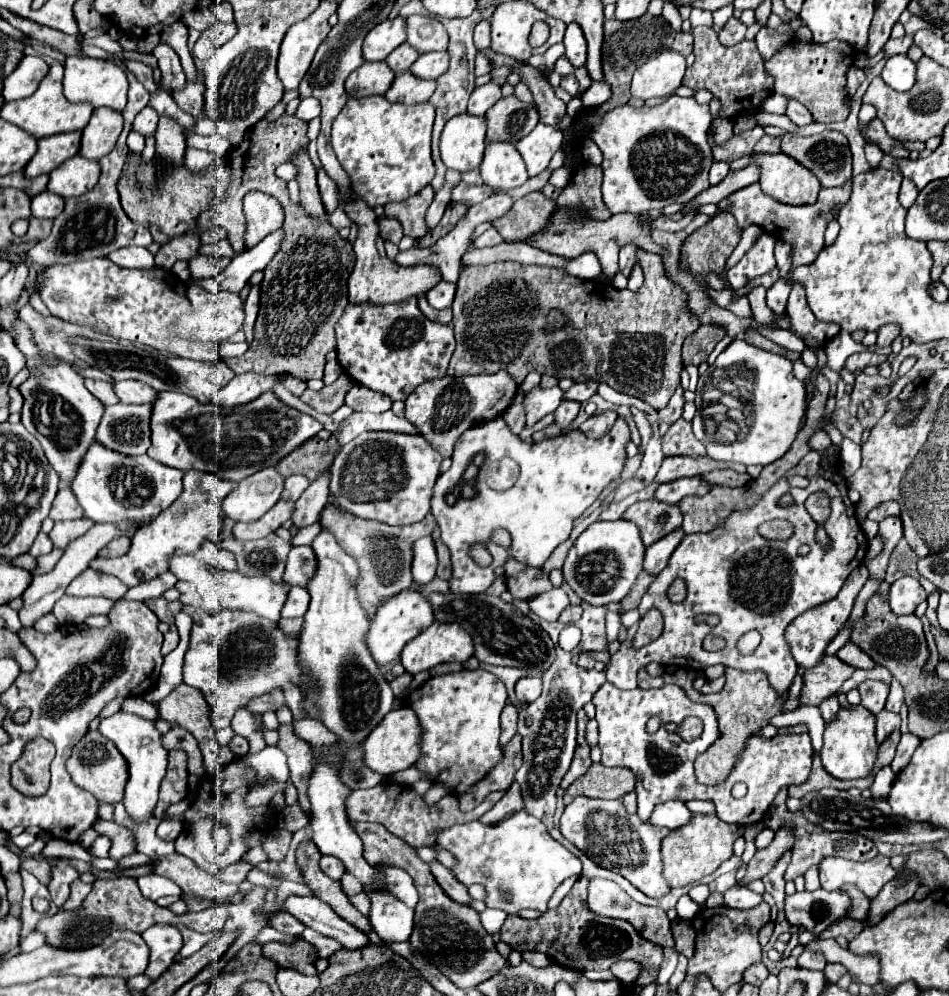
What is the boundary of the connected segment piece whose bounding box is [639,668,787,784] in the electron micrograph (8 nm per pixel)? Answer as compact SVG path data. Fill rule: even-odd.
M645 668L639 670L639 688L661 688L665 684L677 684L679 688L685 690L687 698L691 698L693 702L703 702L709 704L719 718L719 730L721 730L721 738L715 740L697 760L695 760L695 774L697 780L701 784L719 784L721 780L727 778L727 774L731 772L737 754L743 750L743 744L749 736L757 734L763 726L769 724L769 718L781 712L781 706L787 698L787 694L779 696L775 694L775 690L769 686L767 676L763 672L741 672L735 668L727 668L725 672L725 686L721 692L715 694L701 694L697 690L693 690L693 680L695 680L695 672L693 670L677 670L675 674L661 674L661 676L649 676L645 672Z

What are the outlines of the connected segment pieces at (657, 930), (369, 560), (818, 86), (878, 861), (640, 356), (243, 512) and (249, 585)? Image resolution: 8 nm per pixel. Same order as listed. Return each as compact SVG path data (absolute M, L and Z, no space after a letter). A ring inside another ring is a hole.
M591 880L589 884L589 898L587 898L589 910L593 910L595 914L601 916L609 916L609 918L621 918L627 920L635 926L635 930L639 930L639 934L659 946L673 946L673 936L671 936L671 920L667 918L665 910L660 907L646 906L635 902L629 898L629 894L625 894L615 882L611 880Z
M327 504L323 508L319 524L327 526L327 530L331 530L331 534L337 538L339 546L343 546L343 550L357 560L359 582L357 582L355 590L359 594L359 602L361 602L363 610L367 610L367 614L371 618L383 598L391 598L413 584L411 546L415 544L415 540L419 540L423 536L431 536L431 532L437 526L433 514L427 514L421 522L411 524L411 526L387 526L381 522L371 522L371 520L353 516L351 512L345 512L343 508L339 508L335 504Z
M793 40L785 44L771 60L767 60L765 68L775 80L775 92L787 98L797 98L811 112L815 122L831 124L849 116L849 108L843 104L843 86L845 72L855 62L855 58L855 50L839 40L827 44L801 44Z
M875 856L867 862L851 862L843 858L823 858L819 864L821 886L825 890L841 888L843 884L857 886L870 900L877 897L882 887L897 875L889 866L889 858Z
M643 248L636 255L644 273L643 286L637 292L581 280L561 268L519 266L517 262L497 262L489 264L487 272L459 276L453 302L457 350L447 374L507 370L521 384L529 372L537 370L559 380L597 380L661 410L679 384L681 344L699 328L699 322L687 312L681 288L667 280L661 258ZM551 308L561 308L571 324L555 334L543 334L543 314Z
M263 468L245 480L223 500L223 512L233 522L255 522L281 498L283 478L275 468Z
M173 556L171 558L171 572L179 580L187 580L193 586L197 586L197 594L203 606L199 606L201 612L215 614L221 608L227 610L243 610L243 612L255 612L261 618L267 618L271 622L279 622L281 618L281 608L285 604L289 586L283 582L271 582L271 578L261 578L261 576L241 576L239 572L227 572L227 570L215 570L193 556Z

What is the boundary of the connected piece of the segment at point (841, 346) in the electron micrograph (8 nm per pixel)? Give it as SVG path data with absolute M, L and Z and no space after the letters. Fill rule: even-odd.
M841 330L833 340L829 340L829 342L825 344L827 366L829 366L833 372L841 372L841 368L843 368L843 364L845 364L845 358L849 358L851 354L864 351L871 351L886 356L892 353L890 346L879 348L876 345L869 347L863 346L863 344L857 344L857 342L853 342L853 338L851 338L847 332Z

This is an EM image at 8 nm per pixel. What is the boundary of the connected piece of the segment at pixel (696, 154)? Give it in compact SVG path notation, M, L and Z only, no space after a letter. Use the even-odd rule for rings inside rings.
M671 96L659 106L633 108L619 106L607 112L599 126L589 132L589 138L603 152L603 202L611 210L617 212L649 212L653 208L663 208L667 204L679 202L685 204L695 198L699 192L709 188L709 168L713 164L711 144L709 144L709 126L713 116L709 114L709 106L701 106L691 98Z

